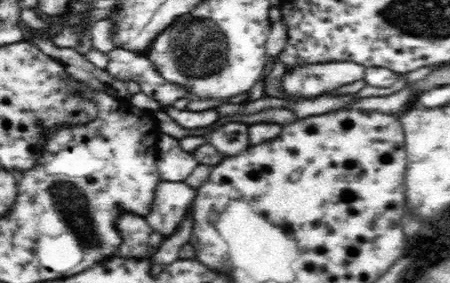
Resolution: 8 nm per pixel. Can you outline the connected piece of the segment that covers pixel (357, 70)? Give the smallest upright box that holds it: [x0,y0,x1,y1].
[282,61,367,98]

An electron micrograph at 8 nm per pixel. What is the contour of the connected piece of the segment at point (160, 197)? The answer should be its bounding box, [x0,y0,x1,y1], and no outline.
[146,182,198,237]

